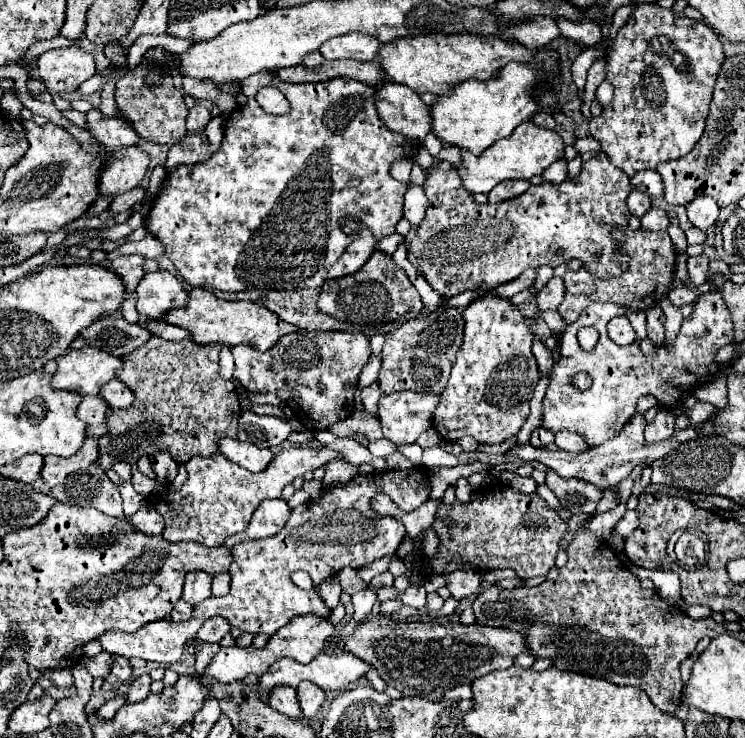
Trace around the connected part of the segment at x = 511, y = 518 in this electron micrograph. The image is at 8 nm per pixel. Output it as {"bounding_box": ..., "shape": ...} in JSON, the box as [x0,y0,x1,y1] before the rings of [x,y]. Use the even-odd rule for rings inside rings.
{"bounding_box":[423,484,567,578],"shape":[[[491,484],[473,494],[473,502],[453,508],[439,506],[433,528],[439,534],[439,552],[423,570],[429,568],[433,574],[445,574],[459,568],[495,570],[513,568],[519,578],[545,576],[555,564],[561,540],[567,534],[567,520],[559,516],[539,494],[523,494],[505,484]],[[447,516],[455,518],[455,528],[447,528]]]}

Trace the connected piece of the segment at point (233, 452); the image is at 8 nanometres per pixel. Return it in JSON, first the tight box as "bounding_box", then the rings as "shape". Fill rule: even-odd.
{"bounding_box":[217,438,273,472],"shape":[[[223,438],[223,440],[219,440],[217,446],[219,446],[219,452],[227,460],[247,468],[249,472],[265,470],[267,464],[273,458],[271,450],[261,450],[261,448],[253,446],[253,444],[247,444],[247,442],[241,442],[241,440],[233,440],[233,438]]]}

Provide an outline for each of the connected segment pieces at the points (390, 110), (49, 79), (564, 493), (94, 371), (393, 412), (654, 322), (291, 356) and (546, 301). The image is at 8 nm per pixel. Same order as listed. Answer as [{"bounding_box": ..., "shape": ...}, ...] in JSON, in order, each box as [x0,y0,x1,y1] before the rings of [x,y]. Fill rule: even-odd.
[{"bounding_box":[375,82,431,144],"shape":[[[385,82],[375,94],[379,118],[387,128],[405,134],[407,138],[423,144],[425,134],[431,130],[431,106],[419,94],[403,84]]]},{"bounding_box":[37,46,95,94],"shape":[[[67,46],[41,54],[37,72],[51,94],[75,92],[81,82],[95,74],[95,60],[85,50]]]},{"bounding_box":[545,470,601,514],"shape":[[[547,470],[547,482],[545,482],[555,496],[559,498],[561,506],[565,510],[569,510],[571,514],[577,512],[595,512],[597,504],[599,504],[599,496],[601,490],[595,488],[589,482],[583,482],[579,478],[561,478],[559,474]]]},{"bounding_box":[51,346,121,396],"shape":[[[83,346],[81,350],[69,350],[65,356],[57,358],[57,372],[53,374],[51,386],[81,396],[97,396],[101,386],[115,378],[117,368],[121,368],[121,358]]]},{"bounding_box":[379,392,439,444],"shape":[[[395,392],[379,400],[379,416],[383,422],[383,434],[393,444],[411,444],[421,432],[431,426],[433,410],[439,404],[435,394]]]},{"bounding_box":[645,304,665,344],"shape":[[[655,304],[651,310],[645,312],[647,314],[647,338],[653,342],[653,344],[661,344],[665,340],[663,336],[663,324],[659,322],[659,316],[661,316],[661,308],[659,304]]]},{"bounding_box":[233,332,369,432],"shape":[[[291,332],[271,350],[257,352],[251,346],[233,346],[235,378],[253,392],[273,392],[295,414],[295,418],[313,432],[325,430],[335,422],[349,418],[357,376],[369,362],[369,340],[351,332]]]},{"bounding_box":[537,276,565,310],"shape":[[[553,276],[553,278],[545,284],[545,288],[537,292],[539,308],[541,308],[541,310],[557,310],[559,304],[563,302],[563,294],[565,294],[563,278]]]}]

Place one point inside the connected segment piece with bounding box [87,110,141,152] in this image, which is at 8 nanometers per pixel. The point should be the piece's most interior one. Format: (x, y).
(114, 133)

